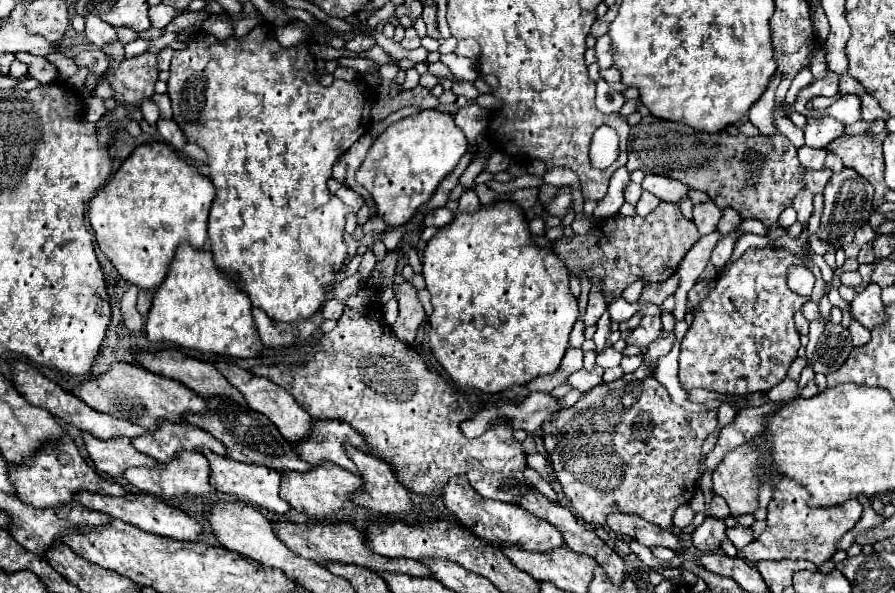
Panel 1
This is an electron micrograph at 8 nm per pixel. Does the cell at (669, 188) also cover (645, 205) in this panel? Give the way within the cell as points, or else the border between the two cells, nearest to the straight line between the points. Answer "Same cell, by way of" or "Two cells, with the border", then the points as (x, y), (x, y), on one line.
Two cells, with the border (644, 191), (652, 193), (653, 195), (655, 195), (655, 197), (658, 197), (660, 201)

